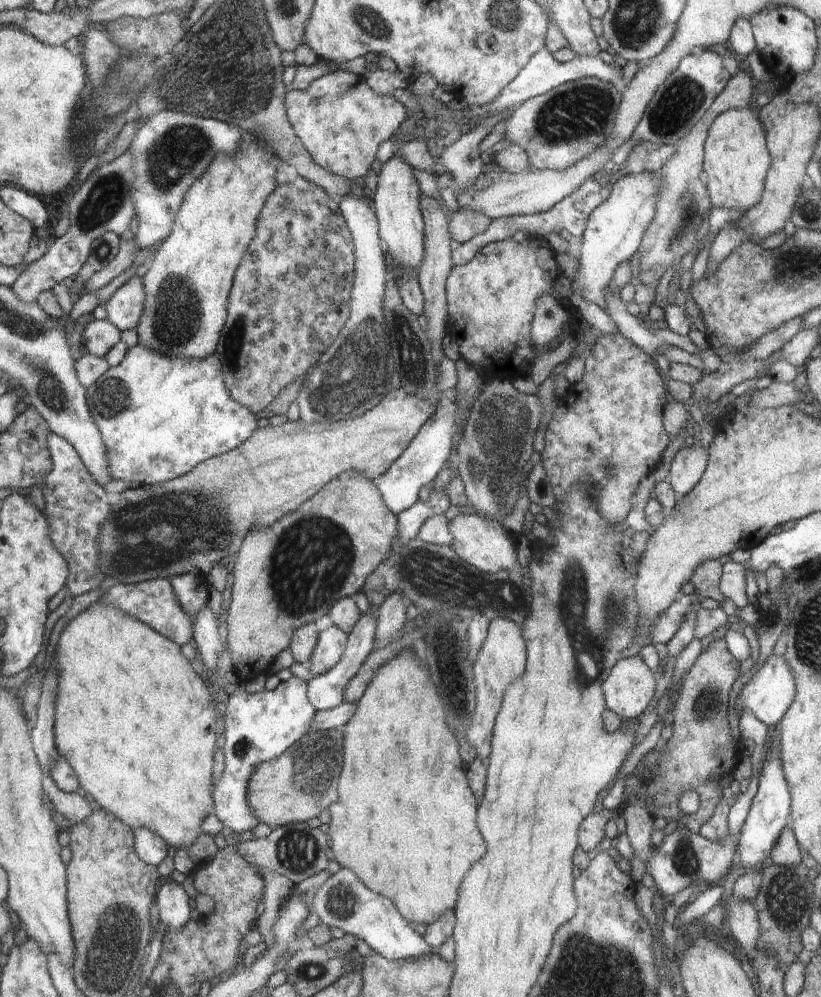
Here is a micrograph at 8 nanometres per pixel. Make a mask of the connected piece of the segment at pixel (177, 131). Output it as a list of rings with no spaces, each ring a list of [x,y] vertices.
[[[164,111],[148,118],[134,136],[128,151],[135,156],[136,184],[133,204],[138,228],[134,238],[140,249],[158,244],[171,234],[178,210],[192,183],[210,166],[216,155],[232,155],[246,136],[224,121],[197,117],[184,111]]]

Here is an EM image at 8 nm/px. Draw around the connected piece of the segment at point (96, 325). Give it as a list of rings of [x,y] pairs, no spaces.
[[[95,319],[85,328],[82,336],[83,351],[105,357],[106,353],[120,342],[121,331],[110,321]]]

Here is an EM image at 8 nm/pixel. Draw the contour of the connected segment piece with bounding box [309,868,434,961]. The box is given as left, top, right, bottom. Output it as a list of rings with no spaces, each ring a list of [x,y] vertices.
[[[342,868],[326,880],[309,899],[314,904],[312,914],[318,915],[327,927],[340,928],[347,934],[362,938],[374,952],[391,961],[413,960],[434,953],[429,944],[417,933],[398,912],[394,903],[371,891],[364,881],[349,868]]]

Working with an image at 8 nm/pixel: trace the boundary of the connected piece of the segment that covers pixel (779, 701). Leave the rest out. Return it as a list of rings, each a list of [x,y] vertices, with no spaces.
[[[770,655],[758,672],[749,675],[737,696],[736,703],[740,716],[736,716],[736,722],[738,723],[744,710],[749,710],[762,724],[766,724],[769,728],[778,727],[781,718],[790,708],[794,695],[795,682],[785,657],[778,658]]]

